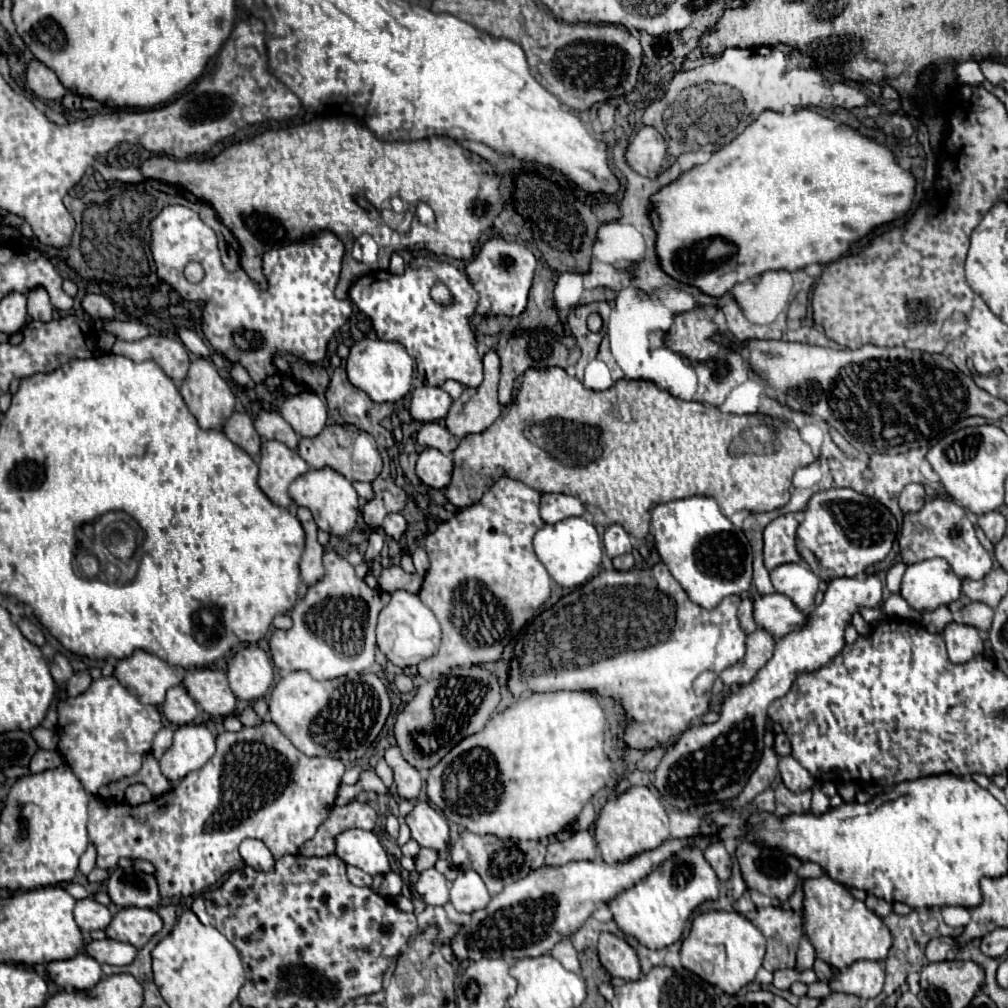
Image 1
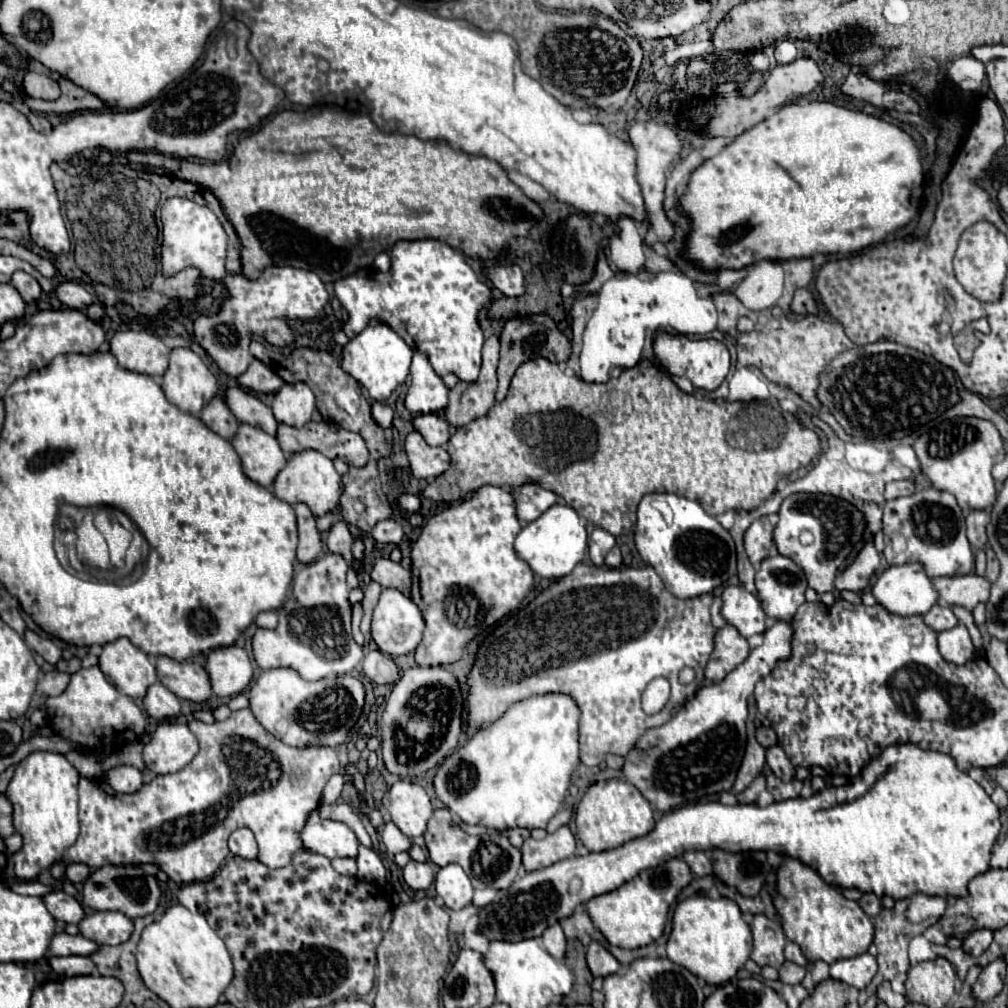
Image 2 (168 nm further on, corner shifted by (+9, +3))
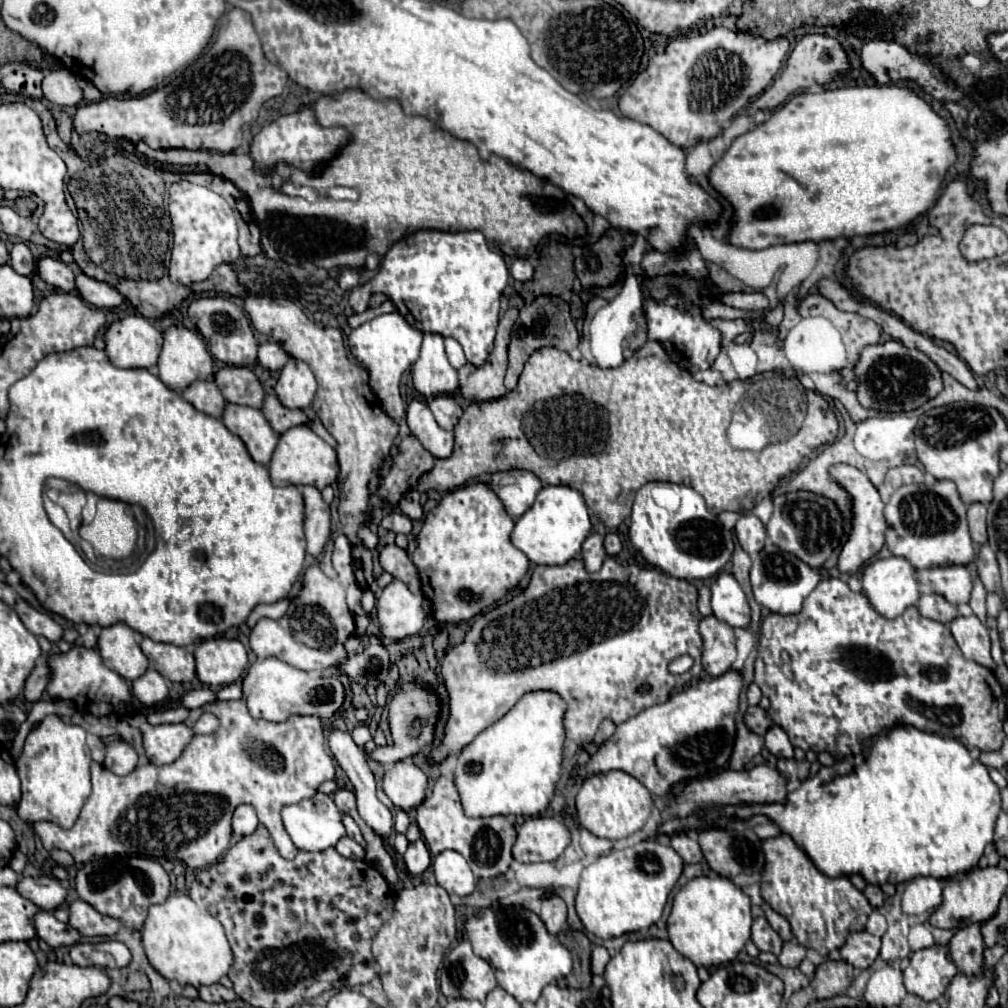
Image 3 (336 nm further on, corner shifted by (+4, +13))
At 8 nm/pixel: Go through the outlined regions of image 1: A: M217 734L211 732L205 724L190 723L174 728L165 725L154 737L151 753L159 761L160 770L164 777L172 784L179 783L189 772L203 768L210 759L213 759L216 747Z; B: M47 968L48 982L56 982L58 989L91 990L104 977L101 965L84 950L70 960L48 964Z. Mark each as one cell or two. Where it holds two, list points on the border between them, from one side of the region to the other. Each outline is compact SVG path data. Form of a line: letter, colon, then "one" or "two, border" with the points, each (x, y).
A: two, border (174, 728), (172, 742), (163, 752), (159, 761)
B: one

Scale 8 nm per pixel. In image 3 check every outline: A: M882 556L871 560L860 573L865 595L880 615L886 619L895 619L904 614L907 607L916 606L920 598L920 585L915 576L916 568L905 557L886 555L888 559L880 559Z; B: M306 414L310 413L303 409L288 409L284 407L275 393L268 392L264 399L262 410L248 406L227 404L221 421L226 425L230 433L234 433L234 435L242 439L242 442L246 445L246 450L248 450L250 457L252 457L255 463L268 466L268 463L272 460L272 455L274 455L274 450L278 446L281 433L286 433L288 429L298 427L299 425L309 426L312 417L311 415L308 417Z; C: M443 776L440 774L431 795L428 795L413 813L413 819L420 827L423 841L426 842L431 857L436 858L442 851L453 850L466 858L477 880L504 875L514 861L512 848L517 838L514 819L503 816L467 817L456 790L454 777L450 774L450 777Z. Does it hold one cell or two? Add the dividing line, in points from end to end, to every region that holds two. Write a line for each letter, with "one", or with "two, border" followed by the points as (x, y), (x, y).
A: one
B: two, border (261, 410), (260, 412), (271, 428), (279, 434)
C: one

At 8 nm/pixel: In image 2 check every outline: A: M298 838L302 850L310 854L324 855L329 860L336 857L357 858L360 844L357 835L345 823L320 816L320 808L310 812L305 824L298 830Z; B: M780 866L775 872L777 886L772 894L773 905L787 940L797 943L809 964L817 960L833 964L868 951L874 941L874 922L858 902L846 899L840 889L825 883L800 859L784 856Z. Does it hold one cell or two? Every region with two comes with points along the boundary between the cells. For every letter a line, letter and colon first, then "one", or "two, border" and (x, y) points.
A: one
B: one

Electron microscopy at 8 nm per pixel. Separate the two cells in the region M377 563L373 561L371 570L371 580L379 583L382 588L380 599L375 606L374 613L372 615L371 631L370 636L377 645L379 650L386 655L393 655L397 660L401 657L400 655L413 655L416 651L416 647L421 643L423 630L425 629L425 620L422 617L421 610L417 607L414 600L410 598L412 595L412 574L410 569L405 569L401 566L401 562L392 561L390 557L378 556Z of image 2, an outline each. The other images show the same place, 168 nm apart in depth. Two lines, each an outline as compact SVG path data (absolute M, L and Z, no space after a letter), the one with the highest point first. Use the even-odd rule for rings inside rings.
M378 556L377 563L373 561L371 580L379 583L381 588L398 589L410 597L412 595L412 574L410 569L401 566L401 562L392 561L390 557Z
M382 588L380 599L372 615L370 631L370 636L379 645L378 651L386 653L388 656L393 655L397 660L401 658L400 655L409 653L411 656L421 643L424 629L425 620L412 598L403 595L398 589Z

